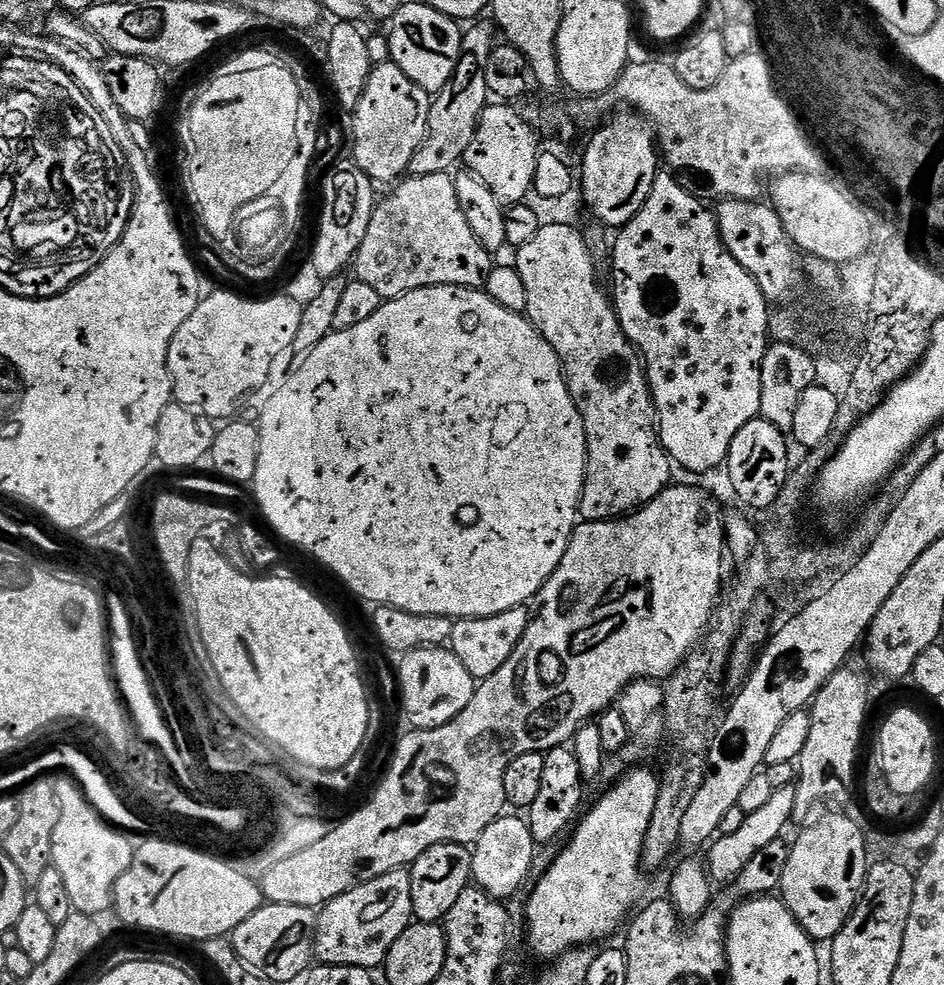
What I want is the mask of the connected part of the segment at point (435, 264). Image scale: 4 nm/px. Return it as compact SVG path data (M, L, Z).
M447 172L409 175L393 188L372 211L366 238L356 252L355 279L378 290L381 301L396 300L430 286L483 289L494 267L494 256L474 238L474 230L470 230L470 222L458 206L455 179Z

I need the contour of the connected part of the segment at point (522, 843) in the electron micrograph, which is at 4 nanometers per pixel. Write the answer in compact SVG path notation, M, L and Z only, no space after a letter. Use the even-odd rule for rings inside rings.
M501 814L497 820L490 822L490 826L486 826L486 830L482 830L482 834L476 839L476 843L471 849L472 879L475 887L482 889L486 894L490 894L495 900L501 902L507 901L515 892L525 887L525 880L532 868L532 863L538 849L527 819L520 817L519 820L516 816L508 815Z

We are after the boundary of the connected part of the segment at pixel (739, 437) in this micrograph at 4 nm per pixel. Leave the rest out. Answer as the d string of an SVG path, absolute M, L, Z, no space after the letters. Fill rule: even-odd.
M763 418L746 422L738 434L734 434L734 442L730 444L726 469L728 480L732 483L732 492L748 508L768 508L775 505L782 494L783 484L790 473L788 464L788 444L790 440L774 423Z

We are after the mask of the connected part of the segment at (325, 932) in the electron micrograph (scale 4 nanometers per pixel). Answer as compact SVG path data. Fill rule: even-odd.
M399 868L390 874L382 874L370 882L351 888L346 894L334 898L329 904L325 904L319 909L316 918L315 959L319 963L334 966L379 969L384 963L386 954L390 954L390 946L394 946L394 942L398 942L402 930L406 930L413 920L411 871Z

